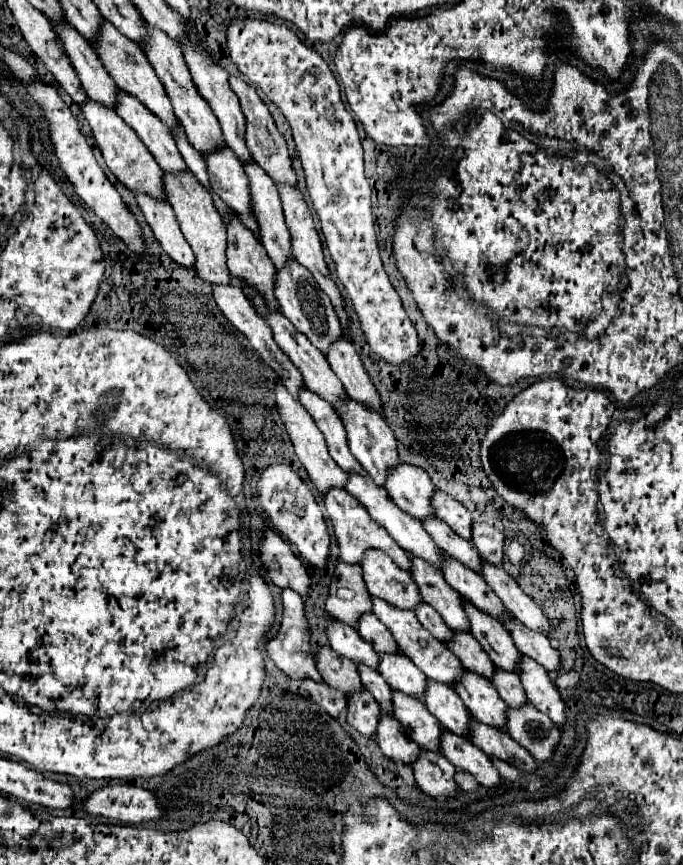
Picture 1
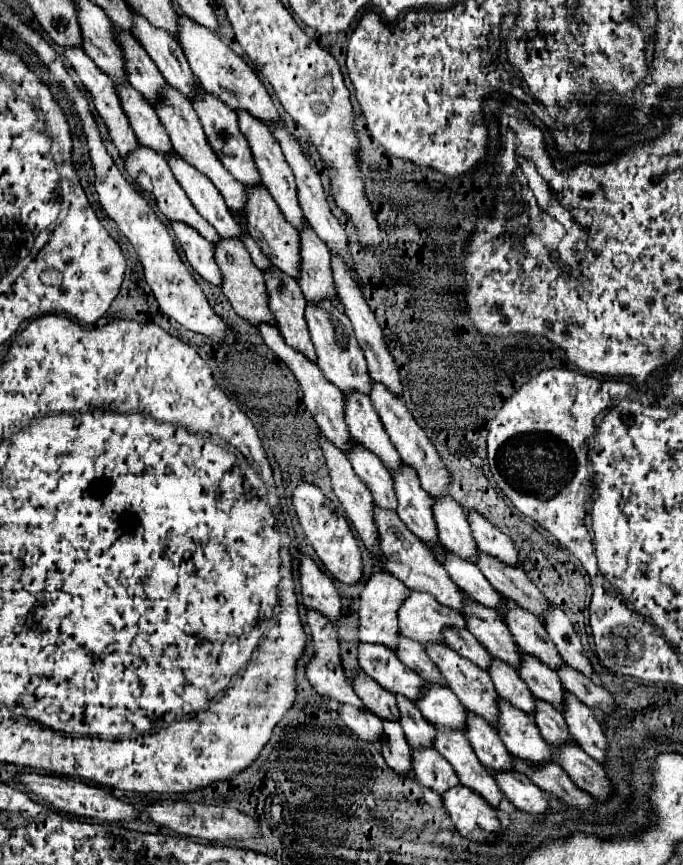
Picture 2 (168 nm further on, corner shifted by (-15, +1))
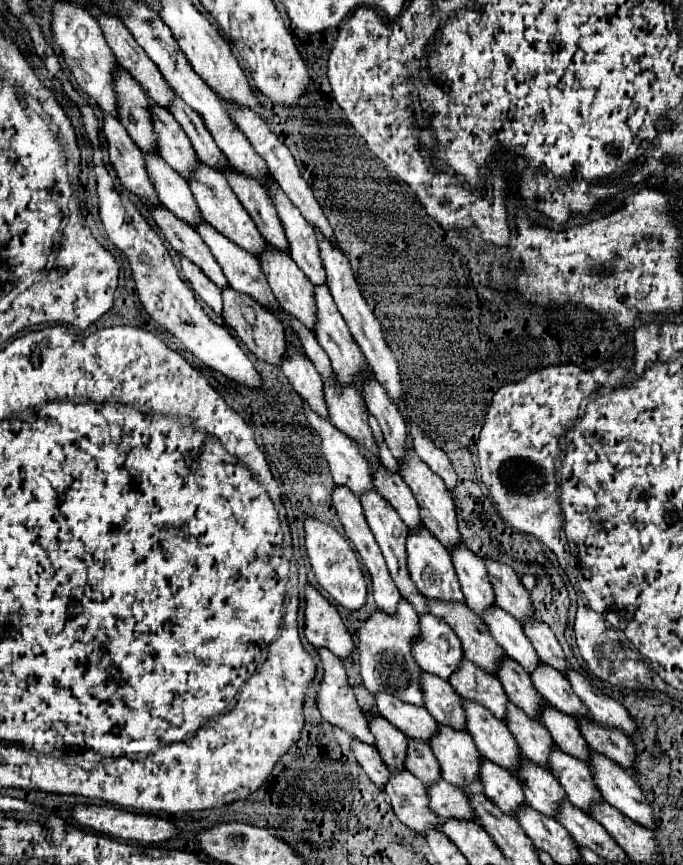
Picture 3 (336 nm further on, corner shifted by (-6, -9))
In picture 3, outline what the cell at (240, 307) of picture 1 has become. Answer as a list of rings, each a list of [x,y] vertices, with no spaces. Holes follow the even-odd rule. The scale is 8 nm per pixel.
[[[305,400],[303,410],[309,426],[321,436],[323,454],[329,462],[335,484],[349,486],[357,496],[371,490],[371,468],[357,450],[357,446],[351,442],[351,438],[347,438],[347,434],[335,428],[327,418],[315,414]]]

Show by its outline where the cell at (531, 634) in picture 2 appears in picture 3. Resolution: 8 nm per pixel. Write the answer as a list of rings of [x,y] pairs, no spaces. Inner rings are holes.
[[[539,662],[539,666],[529,676],[535,690],[547,702],[551,702],[553,706],[559,706],[559,710],[563,710],[565,714],[571,714],[571,716],[587,714],[583,702],[579,702],[579,698],[571,690],[571,684],[567,682],[567,678],[547,662]]]

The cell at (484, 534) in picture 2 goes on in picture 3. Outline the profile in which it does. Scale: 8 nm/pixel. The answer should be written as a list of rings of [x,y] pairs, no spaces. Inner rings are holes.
[[[491,558],[485,560],[485,566],[489,572],[491,586],[495,590],[495,604],[513,614],[519,622],[523,622],[523,618],[527,616],[533,616],[533,604],[529,592],[519,582],[515,570]]]

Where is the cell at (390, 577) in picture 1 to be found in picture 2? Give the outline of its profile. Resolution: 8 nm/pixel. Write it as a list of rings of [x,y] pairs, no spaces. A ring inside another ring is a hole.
[[[410,592],[412,596],[402,604],[402,608],[398,610],[398,624],[400,624],[400,632],[404,636],[408,636],[410,640],[416,640],[420,644],[444,644],[444,636],[442,632],[446,628],[466,628],[464,624],[464,616],[460,612],[454,612],[452,608],[446,608],[442,604],[438,604],[430,594],[420,594],[420,592]]]

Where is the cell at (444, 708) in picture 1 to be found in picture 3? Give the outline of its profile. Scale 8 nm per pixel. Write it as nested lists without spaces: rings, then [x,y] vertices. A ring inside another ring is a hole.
[[[479,758],[479,780],[483,794],[493,800],[505,814],[513,814],[517,806],[525,804],[523,786],[513,772],[503,770],[499,764]]]

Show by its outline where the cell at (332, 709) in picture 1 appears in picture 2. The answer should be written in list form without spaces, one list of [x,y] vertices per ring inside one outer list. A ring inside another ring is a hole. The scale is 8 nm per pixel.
[[[340,706],[340,718],[348,726],[350,732],[354,732],[358,738],[366,742],[380,742],[382,740],[382,720],[374,716],[370,710],[358,710],[354,706]]]

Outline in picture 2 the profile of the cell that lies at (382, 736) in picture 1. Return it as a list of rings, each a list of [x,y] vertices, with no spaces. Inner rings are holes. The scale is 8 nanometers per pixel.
[[[434,748],[414,750],[412,766],[414,778],[418,778],[422,786],[432,788],[438,794],[444,794],[448,788],[460,784],[452,764],[448,764],[448,760],[444,760],[444,756],[440,756],[440,752],[436,752]]]

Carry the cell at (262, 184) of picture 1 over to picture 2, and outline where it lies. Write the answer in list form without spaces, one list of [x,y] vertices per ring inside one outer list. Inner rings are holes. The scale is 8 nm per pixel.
[[[306,228],[300,234],[300,252],[302,252],[302,268],[298,284],[304,292],[308,304],[318,304],[320,300],[338,300],[338,292],[334,286],[332,270],[330,270],[330,252],[324,242],[316,236],[312,228]]]

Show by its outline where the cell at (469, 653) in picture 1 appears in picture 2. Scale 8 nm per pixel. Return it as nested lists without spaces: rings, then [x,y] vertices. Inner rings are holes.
[[[498,658],[492,660],[492,666],[490,666],[488,672],[490,672],[490,678],[492,678],[494,686],[496,686],[496,692],[504,700],[508,700],[514,708],[518,708],[518,710],[532,716],[532,708],[536,708],[534,696],[528,690],[528,686],[520,680],[518,672],[512,666],[498,660]]]

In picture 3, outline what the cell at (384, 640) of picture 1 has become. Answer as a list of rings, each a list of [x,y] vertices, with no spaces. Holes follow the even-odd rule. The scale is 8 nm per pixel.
[[[427,672],[419,674],[419,684],[421,684],[425,708],[429,710],[429,714],[439,724],[447,724],[455,730],[465,730],[463,728],[463,708],[459,706],[459,694],[451,688],[451,684]]]

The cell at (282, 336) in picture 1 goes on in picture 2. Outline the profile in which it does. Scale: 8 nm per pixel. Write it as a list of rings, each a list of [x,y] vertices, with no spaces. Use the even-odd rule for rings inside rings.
[[[358,392],[346,396],[346,422],[352,438],[366,450],[376,454],[388,470],[400,468],[400,454],[392,446],[368,396],[362,396]]]

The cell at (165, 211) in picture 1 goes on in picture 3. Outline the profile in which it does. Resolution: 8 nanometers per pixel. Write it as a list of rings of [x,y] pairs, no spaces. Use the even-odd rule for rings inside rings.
[[[181,256],[181,270],[183,276],[189,280],[191,288],[205,300],[207,306],[213,308],[215,314],[221,314],[221,290],[215,286],[215,282],[211,282],[201,270],[199,266],[195,266],[189,258]]]

